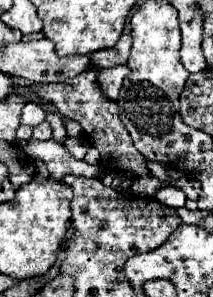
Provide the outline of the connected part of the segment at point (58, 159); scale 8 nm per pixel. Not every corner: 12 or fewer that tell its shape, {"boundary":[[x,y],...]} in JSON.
{"boundary":[[17,140],[27,156],[43,160],[51,178],[99,176],[97,164],[75,160],[55,140]]}

